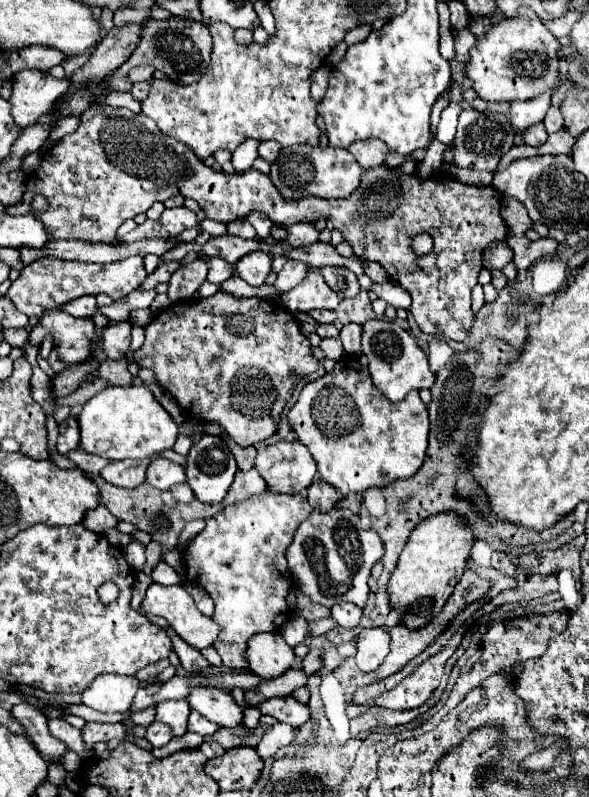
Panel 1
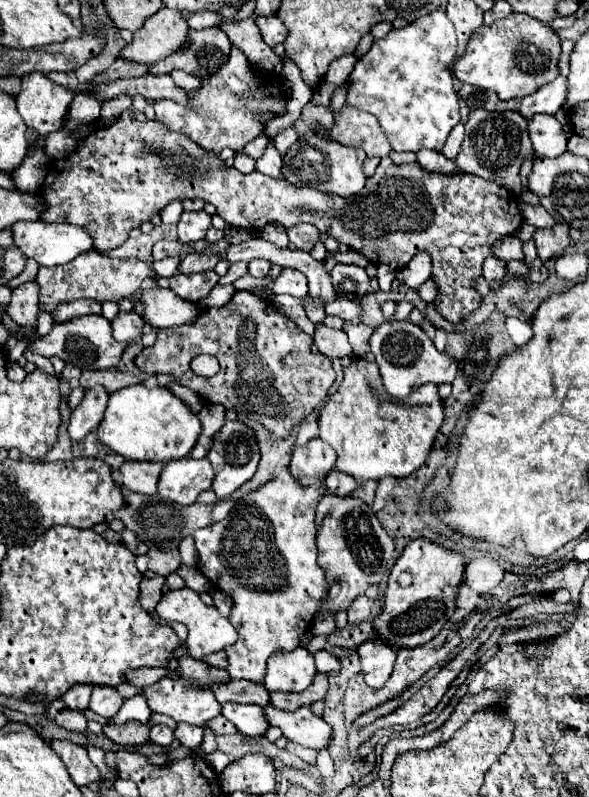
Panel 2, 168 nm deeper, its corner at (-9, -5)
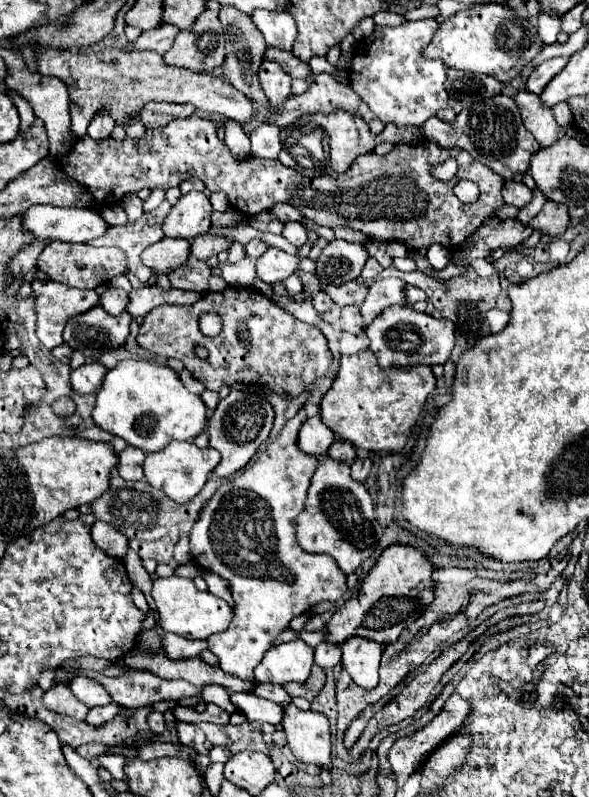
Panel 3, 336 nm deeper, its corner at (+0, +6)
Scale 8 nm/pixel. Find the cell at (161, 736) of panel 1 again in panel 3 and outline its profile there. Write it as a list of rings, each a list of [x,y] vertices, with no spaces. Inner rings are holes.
[[[153,710],[149,716],[147,716],[147,724],[149,728],[155,732],[155,734],[161,734],[165,730],[165,722],[163,722],[163,714]]]

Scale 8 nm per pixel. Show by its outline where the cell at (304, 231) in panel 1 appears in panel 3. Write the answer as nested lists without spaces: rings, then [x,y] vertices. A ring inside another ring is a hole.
[[[275,204],[275,210],[273,210],[275,214],[277,214],[277,218],[283,222],[283,224],[287,224],[287,222],[301,222],[301,212],[295,208],[295,206],[291,206],[291,204]]]

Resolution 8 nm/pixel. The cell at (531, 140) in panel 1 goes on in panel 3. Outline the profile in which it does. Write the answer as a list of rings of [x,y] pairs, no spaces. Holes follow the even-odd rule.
[[[521,90],[515,94],[515,102],[519,104],[525,126],[529,128],[529,132],[535,136],[535,140],[539,144],[549,146],[549,144],[557,142],[561,136],[565,136],[567,128],[557,126],[551,108],[543,106],[539,96],[535,96],[533,92]]]

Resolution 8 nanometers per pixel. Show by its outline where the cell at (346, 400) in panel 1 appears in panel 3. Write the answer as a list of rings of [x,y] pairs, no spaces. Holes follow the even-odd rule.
[[[371,350],[341,358],[341,368],[321,400],[321,420],[355,448],[367,452],[397,452],[407,444],[423,406],[435,390],[431,366],[415,364],[415,368],[379,368],[377,356]]]

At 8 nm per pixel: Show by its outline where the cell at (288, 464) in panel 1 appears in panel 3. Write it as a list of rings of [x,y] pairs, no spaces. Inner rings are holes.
[[[319,416],[307,418],[299,432],[299,448],[305,454],[313,454],[313,456],[325,454],[333,444],[333,440],[335,440],[335,434],[319,420]]]

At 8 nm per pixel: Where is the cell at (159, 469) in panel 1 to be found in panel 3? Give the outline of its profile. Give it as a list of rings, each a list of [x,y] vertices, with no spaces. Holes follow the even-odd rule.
[[[175,440],[167,444],[167,448],[147,454],[143,462],[143,470],[145,470],[145,478],[153,488],[159,488],[177,504],[185,504],[203,490],[209,472],[217,464],[219,464],[219,452],[215,452],[215,448],[197,448],[193,442]]]

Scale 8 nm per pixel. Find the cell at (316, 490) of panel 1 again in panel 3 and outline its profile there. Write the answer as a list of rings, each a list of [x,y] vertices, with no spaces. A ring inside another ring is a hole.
[[[335,440],[327,452],[331,458],[339,460],[339,462],[347,462],[347,464],[353,464],[357,452],[355,448],[351,448],[351,444],[343,444],[343,440]]]

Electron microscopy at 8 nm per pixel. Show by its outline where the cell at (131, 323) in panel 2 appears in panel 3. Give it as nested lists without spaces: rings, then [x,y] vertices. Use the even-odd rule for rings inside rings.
[[[109,288],[101,294],[101,306],[113,314],[119,316],[127,308],[127,292],[123,288]]]

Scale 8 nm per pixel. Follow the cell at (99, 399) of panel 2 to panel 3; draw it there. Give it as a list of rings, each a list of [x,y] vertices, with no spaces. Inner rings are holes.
[[[87,362],[71,372],[71,384],[79,394],[91,394],[91,392],[97,392],[97,386],[101,386],[105,374],[107,374],[107,368],[103,364]]]

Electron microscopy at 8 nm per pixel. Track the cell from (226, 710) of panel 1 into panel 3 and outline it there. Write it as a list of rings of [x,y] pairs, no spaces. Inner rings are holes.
[[[241,692],[241,694],[231,694],[231,702],[237,706],[239,712],[247,716],[249,722],[269,722],[269,724],[279,724],[283,720],[283,706],[275,704],[271,700],[259,698],[251,692]]]

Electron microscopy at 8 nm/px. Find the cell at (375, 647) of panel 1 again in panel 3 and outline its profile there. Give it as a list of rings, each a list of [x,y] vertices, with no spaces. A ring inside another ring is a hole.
[[[349,638],[343,646],[343,662],[341,666],[351,674],[353,682],[365,690],[375,688],[379,682],[379,660],[381,646],[367,638]]]

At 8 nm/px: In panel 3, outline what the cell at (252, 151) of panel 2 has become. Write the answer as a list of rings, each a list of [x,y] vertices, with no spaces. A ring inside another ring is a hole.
[[[221,6],[219,10],[219,20],[225,28],[225,38],[227,38],[227,46],[225,46],[225,62],[221,64],[221,70],[223,74],[227,76],[227,80],[239,88],[241,92],[245,92],[253,102],[255,102],[255,108],[257,108],[257,116],[245,124],[245,132],[251,134],[259,124],[265,124],[267,122],[267,96],[265,92],[259,88],[259,64],[263,62],[263,52],[267,50],[267,44],[263,40],[263,34],[259,32],[259,28],[253,24],[251,16],[245,14],[245,12],[239,12],[237,8],[233,6]]]

